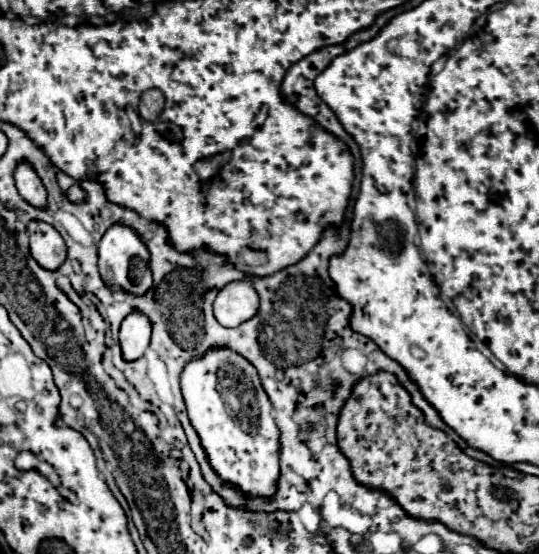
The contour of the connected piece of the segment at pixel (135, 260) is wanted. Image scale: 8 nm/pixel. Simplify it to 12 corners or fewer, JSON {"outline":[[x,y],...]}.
{"outline":[[114,223],[98,245],[108,287],[142,295],[152,287],[148,247]]}

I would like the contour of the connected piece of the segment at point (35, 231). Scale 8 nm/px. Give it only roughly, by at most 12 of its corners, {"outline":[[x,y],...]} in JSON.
{"outline":[[46,221],[28,223],[32,257],[44,269],[66,259],[62,235]]}

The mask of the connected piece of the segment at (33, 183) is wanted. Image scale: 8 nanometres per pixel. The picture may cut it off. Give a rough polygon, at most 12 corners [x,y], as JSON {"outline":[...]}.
{"outline":[[30,163],[14,171],[18,193],[34,207],[46,205],[46,187]]}

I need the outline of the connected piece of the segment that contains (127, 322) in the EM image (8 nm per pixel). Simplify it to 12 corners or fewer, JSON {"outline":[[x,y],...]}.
{"outline":[[128,313],[120,327],[122,357],[142,357],[150,345],[150,319]]}

